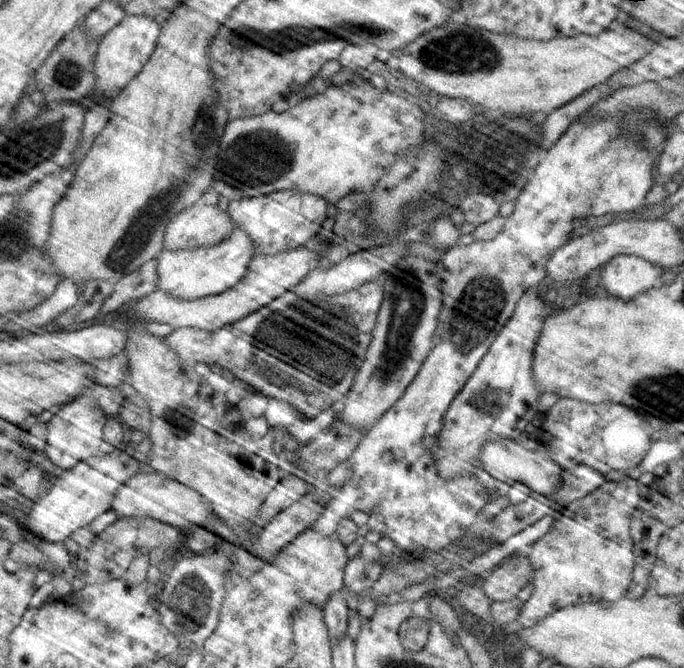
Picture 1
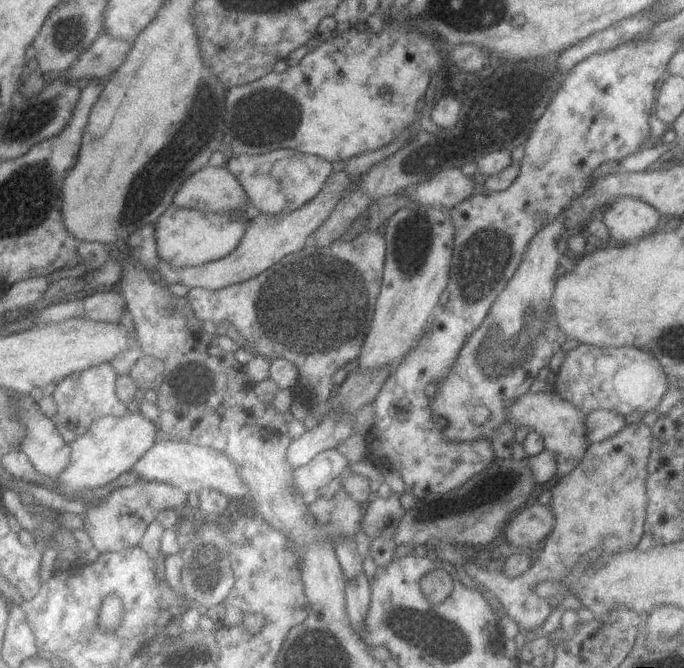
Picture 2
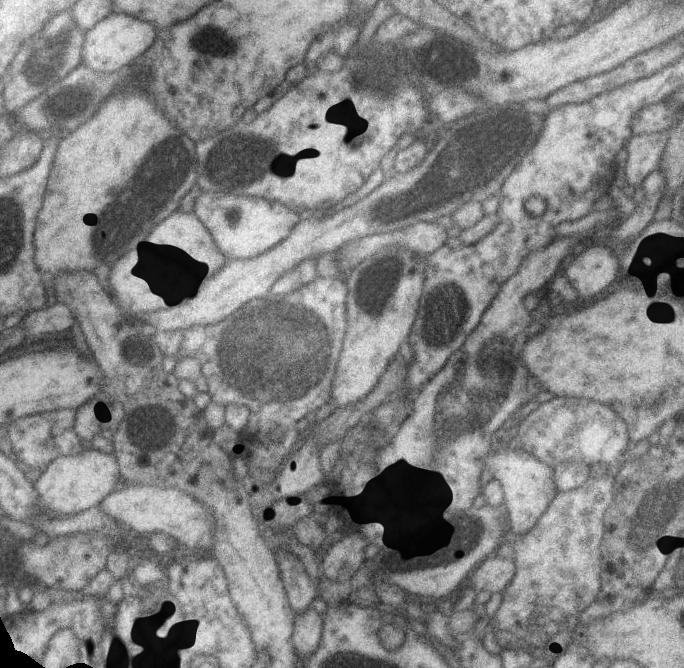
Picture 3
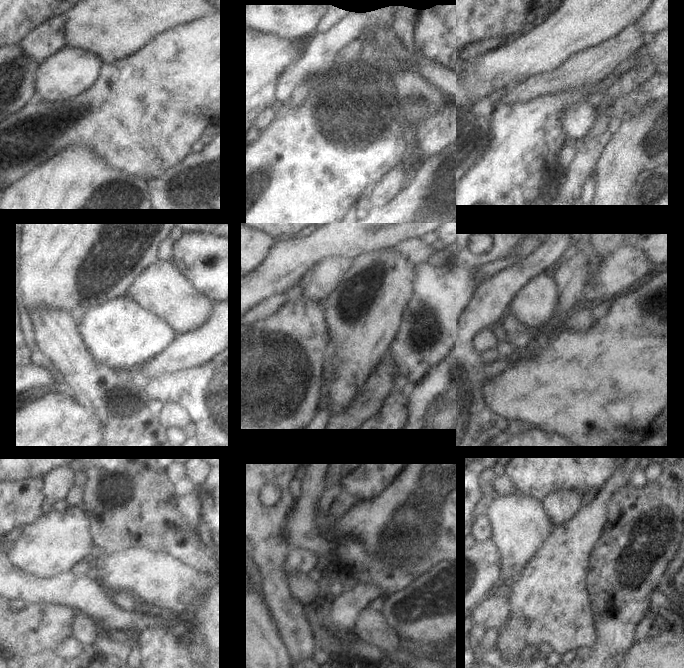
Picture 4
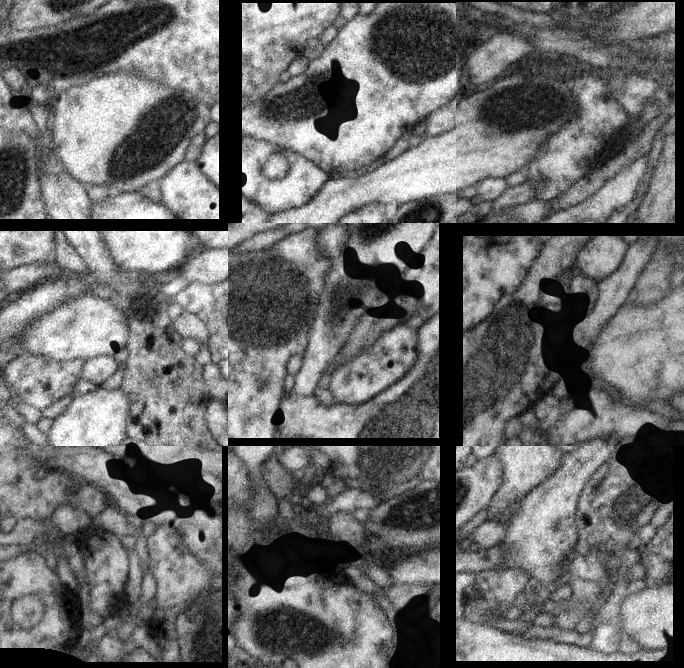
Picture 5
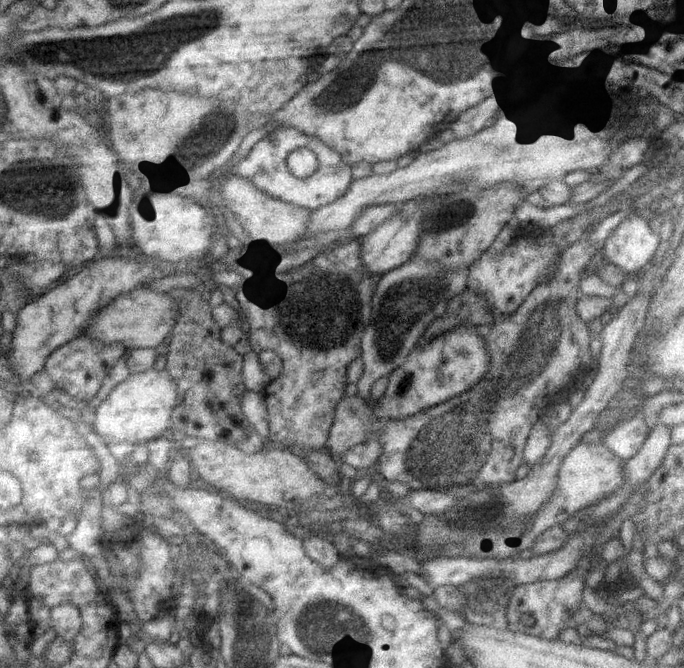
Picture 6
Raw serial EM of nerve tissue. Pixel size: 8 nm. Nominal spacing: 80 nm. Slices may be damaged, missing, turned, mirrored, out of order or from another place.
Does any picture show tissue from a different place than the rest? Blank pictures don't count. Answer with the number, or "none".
none

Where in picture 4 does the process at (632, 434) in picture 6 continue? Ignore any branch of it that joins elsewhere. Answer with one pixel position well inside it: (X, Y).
(561, 506)

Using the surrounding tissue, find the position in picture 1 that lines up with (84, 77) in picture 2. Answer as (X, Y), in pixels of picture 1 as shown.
(82, 111)

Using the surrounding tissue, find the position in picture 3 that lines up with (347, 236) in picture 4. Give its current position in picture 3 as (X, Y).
(371, 216)

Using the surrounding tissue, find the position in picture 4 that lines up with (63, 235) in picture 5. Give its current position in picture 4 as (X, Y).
(33, 341)

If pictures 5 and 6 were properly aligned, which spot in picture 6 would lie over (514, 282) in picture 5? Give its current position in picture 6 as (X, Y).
(549, 273)

